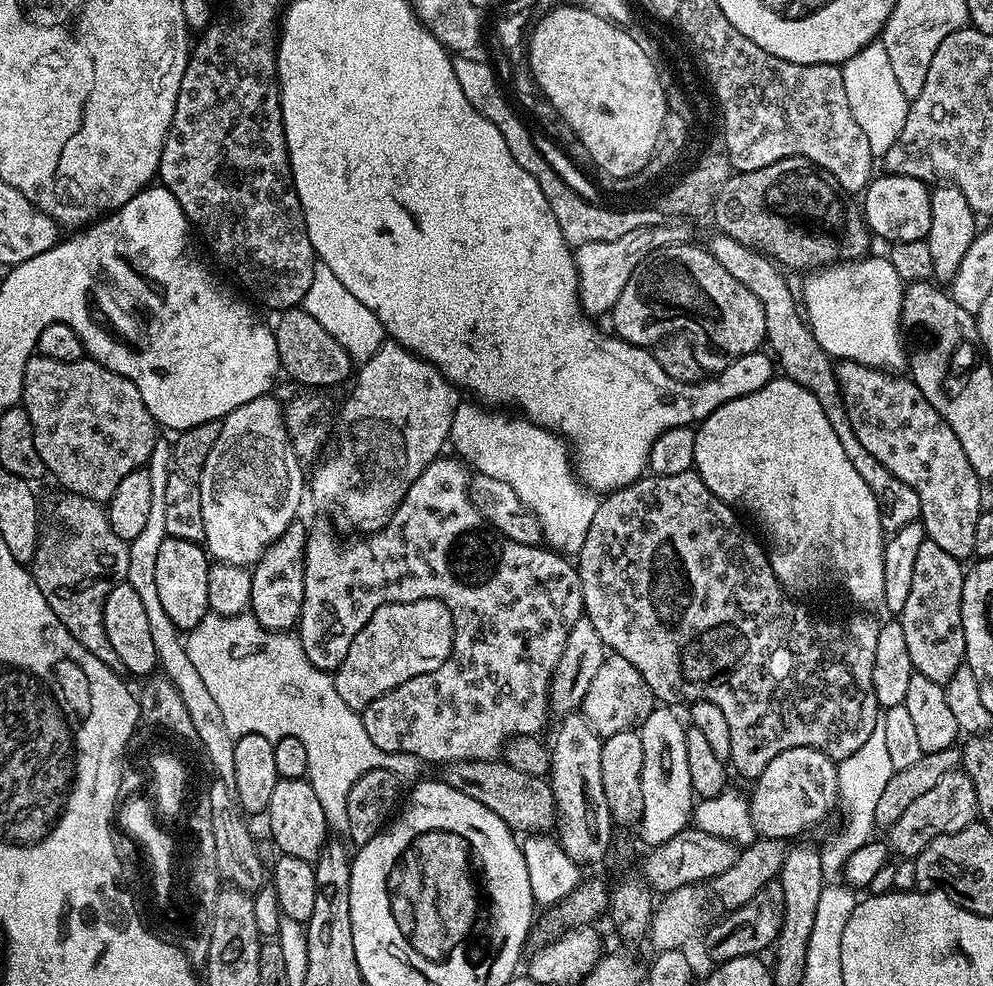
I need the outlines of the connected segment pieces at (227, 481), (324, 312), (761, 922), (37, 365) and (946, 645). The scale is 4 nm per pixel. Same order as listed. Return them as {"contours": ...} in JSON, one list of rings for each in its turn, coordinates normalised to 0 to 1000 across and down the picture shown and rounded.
{"contours":[[[[277,401],[261,402],[248,412],[240,412],[227,422],[222,432],[222,443],[207,465],[207,473],[200,485],[203,501],[204,551],[215,569],[224,572],[257,574],[264,562],[299,526],[302,502],[308,499],[308,483],[302,480],[303,467],[294,455],[294,445],[286,431],[286,416]]],[[[319,267],[316,286],[312,286],[312,294],[308,294],[304,310],[310,315],[312,323],[320,323],[323,331],[331,339],[336,339],[340,347],[344,347],[355,366],[366,367],[373,364],[383,354],[384,349],[388,348],[389,338],[385,327],[381,327],[381,323],[377,323],[377,318],[369,314],[369,310],[365,310],[365,306],[361,306],[361,302],[356,302],[356,298],[352,298],[348,290],[344,290],[344,286],[340,286],[340,282],[336,282],[332,270]]],[[[784,891],[771,895],[771,899],[767,899],[767,903],[759,907],[759,911],[755,911],[755,915],[751,915],[739,925],[732,926],[728,930],[730,933],[722,932],[709,946],[707,957],[713,960],[713,966],[717,969],[716,977],[724,980],[744,970],[765,970],[772,961],[774,965],[788,943],[788,931],[791,927],[792,914]]],[[[33,359],[26,367],[24,376],[22,412],[30,424],[34,452],[38,452],[38,460],[42,460],[44,474],[50,483],[52,479],[63,498],[109,509],[123,485],[146,474],[153,466],[159,431],[147,408],[143,408],[139,391],[123,383],[123,379],[115,379],[115,375],[103,371],[98,365],[86,363],[79,367],[54,367],[54,363]]],[[[932,547],[920,570],[916,603],[904,623],[904,631],[912,643],[919,682],[937,688],[937,692],[954,694],[958,686],[972,672],[973,643],[969,639],[969,594],[972,573],[953,562],[949,554]]]]}

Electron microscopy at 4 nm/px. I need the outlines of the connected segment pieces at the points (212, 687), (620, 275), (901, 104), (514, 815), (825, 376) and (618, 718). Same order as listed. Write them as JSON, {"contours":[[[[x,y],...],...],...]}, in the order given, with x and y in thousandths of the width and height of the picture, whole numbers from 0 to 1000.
{"contours":[[[[210,623],[199,631],[188,642],[185,654],[191,663],[191,671],[199,678],[203,692],[207,692],[207,700],[216,712],[220,712],[220,720],[224,720],[224,728],[228,732],[228,740],[232,740],[235,748],[248,744],[264,744],[264,748],[275,753],[295,746],[308,757],[312,765],[312,777],[309,790],[316,797],[316,805],[320,805],[320,813],[324,813],[324,822],[330,831],[331,841],[338,846],[349,845],[352,829],[348,826],[348,815],[352,809],[352,800],[356,793],[377,780],[392,780],[404,791],[418,792],[427,784],[429,773],[417,765],[404,763],[386,763],[373,753],[373,744],[369,744],[367,727],[362,721],[348,716],[348,711],[340,704],[334,682],[325,682],[318,677],[312,667],[308,667],[308,659],[304,655],[301,644],[293,640],[274,641],[262,634],[253,623],[240,625],[220,625]]],[[[647,229],[642,233],[634,233],[634,237],[626,237],[618,245],[594,245],[583,248],[579,253],[580,277],[582,278],[582,298],[584,310],[593,322],[601,323],[615,317],[620,309],[622,298],[626,298],[626,290],[634,286],[634,278],[638,278],[648,264],[662,256],[664,252],[674,252],[676,247],[686,246],[687,239],[681,231],[653,231]]],[[[889,40],[879,41],[867,53],[860,55],[860,59],[849,65],[848,72],[852,83],[852,99],[856,103],[856,116],[860,116],[860,124],[868,128],[868,136],[872,136],[872,144],[876,144],[879,159],[888,160],[892,152],[900,148],[904,136],[908,136],[916,104],[900,79]]],[[[456,771],[445,784],[456,799],[465,801],[473,809],[485,813],[502,826],[521,846],[555,845],[561,839],[560,810],[555,794],[547,787],[530,785],[511,773],[497,771]]],[[[721,237],[715,246],[717,261],[731,274],[735,274],[738,282],[743,282],[763,306],[767,306],[769,317],[771,318],[771,349],[779,362],[780,368],[790,372],[789,380],[795,385],[804,387],[812,396],[816,396],[828,408],[828,416],[832,424],[836,424],[836,432],[840,432],[840,440],[844,440],[844,448],[848,448],[848,456],[852,456],[852,465],[860,469],[860,477],[868,481],[872,493],[880,497],[882,506],[888,512],[886,524],[891,541],[903,540],[908,533],[926,526],[926,506],[924,501],[912,489],[900,485],[868,448],[860,440],[860,436],[854,427],[854,418],[850,414],[850,402],[846,398],[846,388],[842,385],[842,374],[839,362],[824,351],[820,343],[818,334],[814,331],[814,326],[808,319],[804,311],[804,304],[798,301],[798,292],[790,285],[791,277],[778,265],[774,264],[768,256],[761,255],[760,252],[752,252],[747,245],[728,237]]],[[[612,663],[609,664],[598,692],[594,692],[594,700],[590,700],[586,725],[594,732],[596,739],[607,748],[639,739],[648,734],[649,729],[662,714],[663,711],[658,706],[655,696],[651,696],[651,688],[647,688],[647,684],[642,684],[642,680],[634,675],[630,667]]]]}

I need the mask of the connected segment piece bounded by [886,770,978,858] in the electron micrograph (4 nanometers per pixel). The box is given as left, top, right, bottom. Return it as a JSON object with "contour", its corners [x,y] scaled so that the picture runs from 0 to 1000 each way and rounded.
{"contour":[[[964,781],[953,785],[953,789],[945,792],[938,801],[933,801],[928,809],[923,809],[919,815],[908,825],[908,830],[900,834],[893,841],[892,852],[897,863],[914,870],[922,869],[925,864],[933,862],[941,850],[949,846],[961,846],[969,842],[984,831],[983,806],[981,805],[981,793],[977,793],[974,783]]]}

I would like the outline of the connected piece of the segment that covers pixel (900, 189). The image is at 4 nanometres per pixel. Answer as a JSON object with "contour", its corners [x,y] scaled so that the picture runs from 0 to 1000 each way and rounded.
{"contour":[[[897,176],[883,177],[868,196],[870,226],[874,228],[874,234],[879,240],[887,239],[898,247],[934,243],[937,233],[938,200],[936,188],[930,183]]]}

